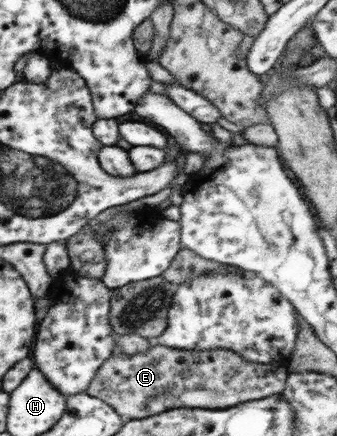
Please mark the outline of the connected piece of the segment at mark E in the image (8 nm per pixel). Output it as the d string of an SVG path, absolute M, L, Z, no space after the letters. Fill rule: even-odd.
M155 342L149 351L137 354L113 355L99 367L86 389L86 394L108 403L124 419L143 419L167 410L181 407L191 408L230 408L240 403L263 399L283 391L288 376L285 362L255 363L245 361L235 351L225 348L207 351L183 351L165 347Z

